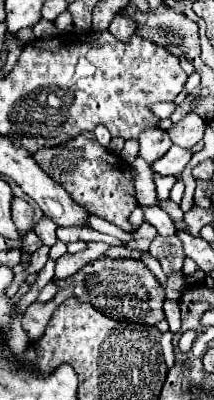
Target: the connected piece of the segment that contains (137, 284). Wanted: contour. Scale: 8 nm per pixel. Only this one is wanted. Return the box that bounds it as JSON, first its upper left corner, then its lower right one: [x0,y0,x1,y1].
[21,257,165,341]

